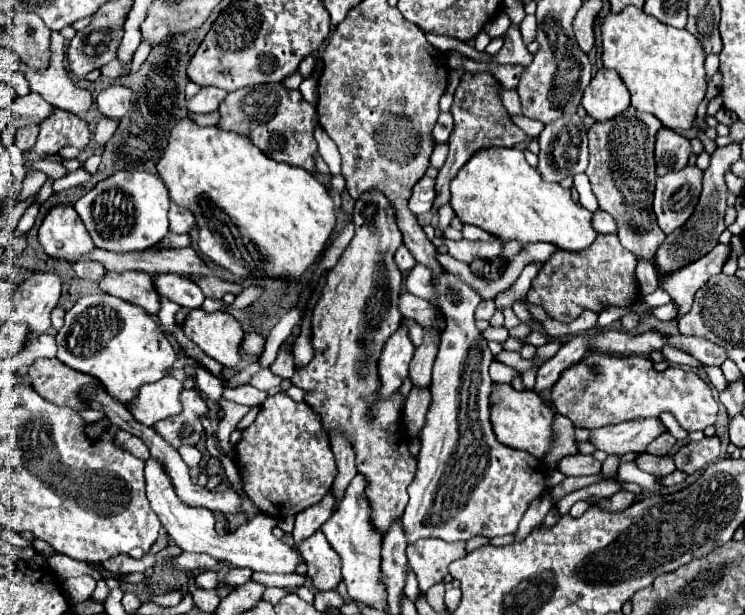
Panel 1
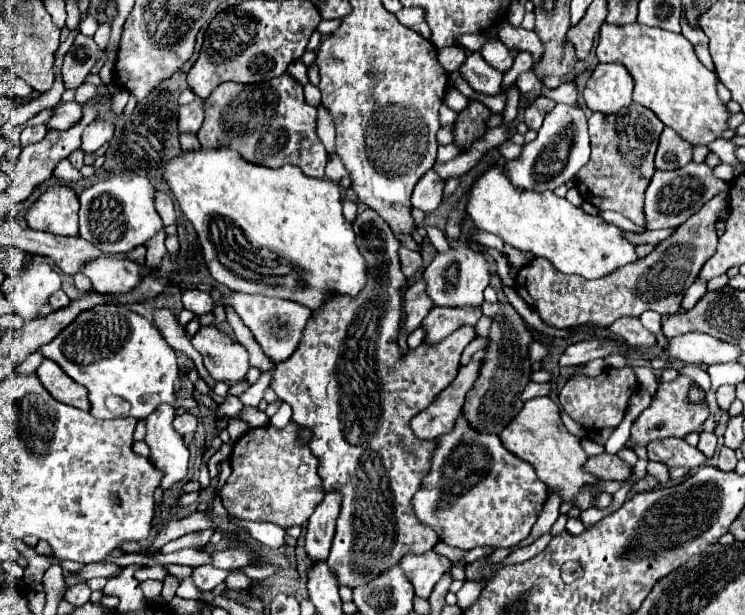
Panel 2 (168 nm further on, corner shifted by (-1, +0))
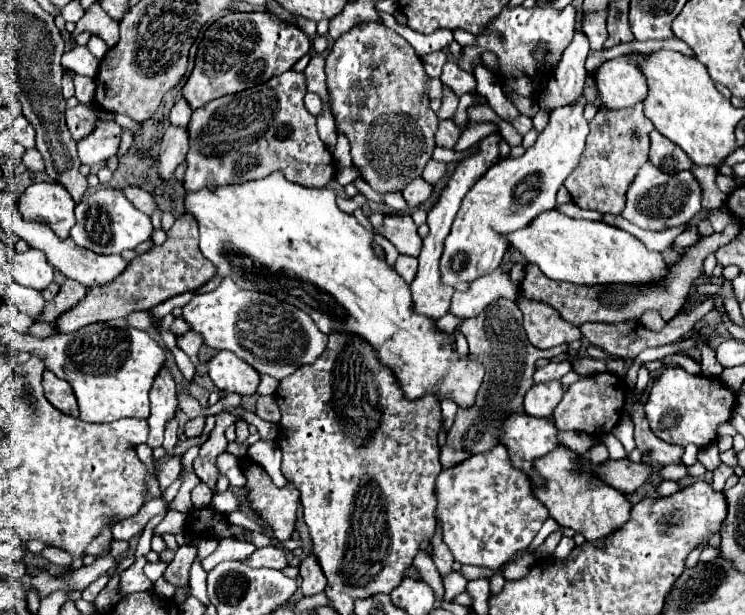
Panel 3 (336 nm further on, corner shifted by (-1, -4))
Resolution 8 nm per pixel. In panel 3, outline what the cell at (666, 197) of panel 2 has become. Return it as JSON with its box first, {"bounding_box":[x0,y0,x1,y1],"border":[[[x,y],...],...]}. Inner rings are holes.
{"bounding_box":[622,162,704,232],"border":[[[646,162],[640,168],[638,176],[634,178],[632,186],[628,188],[626,208],[624,208],[622,216],[644,230],[664,232],[672,226],[686,224],[688,220],[692,220],[692,216],[696,212],[702,210],[702,192],[704,190],[702,190],[700,182],[694,178],[694,174],[690,170],[676,172],[676,174],[664,174],[658,168],[654,168],[650,162]]]}

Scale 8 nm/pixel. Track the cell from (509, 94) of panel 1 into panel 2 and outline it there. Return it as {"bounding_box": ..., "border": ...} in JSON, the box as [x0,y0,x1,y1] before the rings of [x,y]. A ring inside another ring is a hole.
{"bounding_box":[458,52,502,94],"border":[[[472,52],[458,68],[458,74],[476,90],[482,94],[498,94],[500,90],[500,82],[502,82],[502,74],[498,70],[494,70],[490,64],[486,64],[486,60],[478,54]]]}

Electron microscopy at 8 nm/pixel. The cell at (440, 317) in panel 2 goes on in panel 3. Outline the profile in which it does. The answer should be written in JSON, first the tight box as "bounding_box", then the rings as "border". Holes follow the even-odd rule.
{"bounding_box":[448,268,518,322],"border":[[[496,268],[488,276],[482,276],[474,284],[470,284],[470,288],[466,292],[456,290],[448,312],[454,314],[456,318],[460,318],[460,322],[462,322],[466,318],[478,316],[490,302],[494,302],[500,296],[516,302],[518,291],[518,286],[514,286],[510,282],[508,274],[504,274],[500,268]]]}

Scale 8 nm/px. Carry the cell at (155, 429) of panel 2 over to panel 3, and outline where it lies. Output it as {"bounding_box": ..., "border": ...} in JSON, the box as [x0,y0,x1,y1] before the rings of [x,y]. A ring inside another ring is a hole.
{"bounding_box":[148,368,178,448],"border":[[[164,368],[156,380],[154,386],[150,390],[150,416],[148,416],[148,426],[150,426],[150,434],[148,434],[148,446],[150,448],[158,448],[162,446],[164,440],[164,428],[166,422],[170,420],[170,416],[174,416],[176,408],[178,408],[178,398],[176,398],[176,384],[168,372],[168,368]]]}

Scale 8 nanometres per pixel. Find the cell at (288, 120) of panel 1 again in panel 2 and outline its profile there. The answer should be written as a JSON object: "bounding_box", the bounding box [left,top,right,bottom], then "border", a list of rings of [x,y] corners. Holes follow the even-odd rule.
{"bounding_box":[196,74,328,178],"border":[[[290,74],[260,84],[220,84],[204,100],[204,124],[196,136],[206,150],[232,148],[242,160],[258,166],[266,164],[268,168],[278,168],[292,164],[306,176],[324,178],[328,154],[322,142],[316,142],[316,108],[306,104],[302,86]]]}

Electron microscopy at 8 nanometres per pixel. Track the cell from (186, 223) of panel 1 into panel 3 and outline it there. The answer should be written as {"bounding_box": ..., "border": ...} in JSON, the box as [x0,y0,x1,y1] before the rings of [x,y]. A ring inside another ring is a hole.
{"bounding_box":[124,186,158,216],"border":[[[130,186],[130,188],[124,188],[124,194],[126,198],[144,214],[152,216],[156,210],[158,210],[158,202],[154,198],[154,194],[150,194],[148,190],[144,188],[138,188],[138,186]]]}

